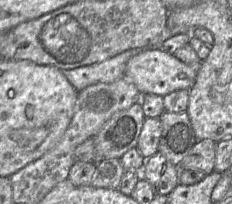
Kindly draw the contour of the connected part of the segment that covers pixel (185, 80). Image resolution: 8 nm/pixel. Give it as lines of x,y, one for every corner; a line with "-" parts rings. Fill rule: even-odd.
143,49
126,64
124,77
144,94
165,96
177,90
190,90
197,67
189,66
160,49

